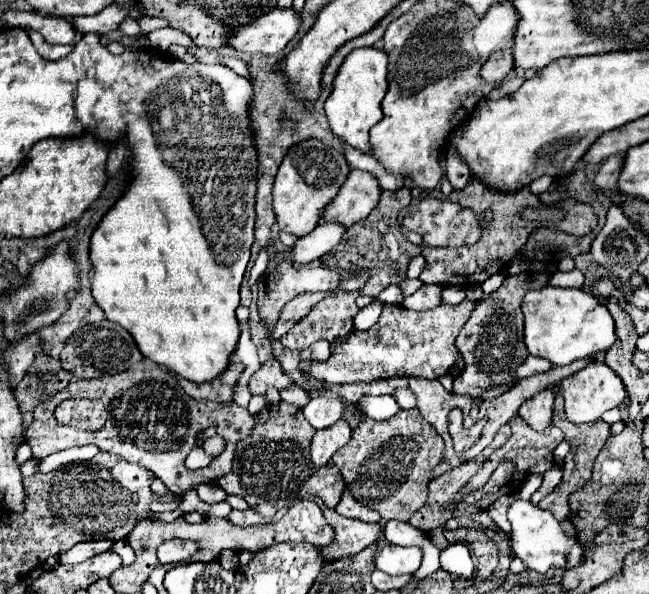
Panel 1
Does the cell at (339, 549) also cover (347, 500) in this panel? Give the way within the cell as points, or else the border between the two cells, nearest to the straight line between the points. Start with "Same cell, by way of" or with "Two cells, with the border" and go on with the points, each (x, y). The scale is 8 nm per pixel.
Two cells, with the border (335, 509), (341, 516), (349, 517), (352, 519), (359, 519), (360, 521), (365, 521), (368, 523), (379, 524)

